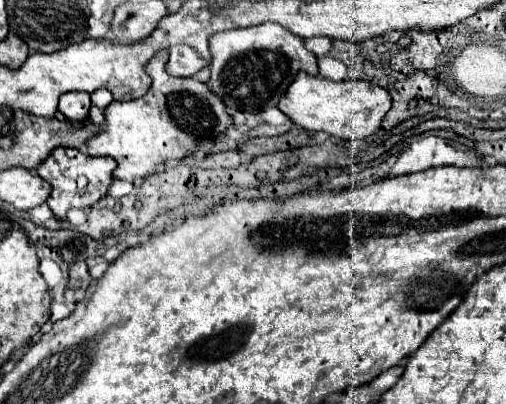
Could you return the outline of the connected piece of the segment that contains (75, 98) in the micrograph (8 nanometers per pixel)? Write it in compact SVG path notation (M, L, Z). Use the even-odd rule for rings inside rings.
M69 92L63 94L59 98L59 110L67 116L67 120L71 122L85 122L89 116L89 94L81 94L81 92Z

